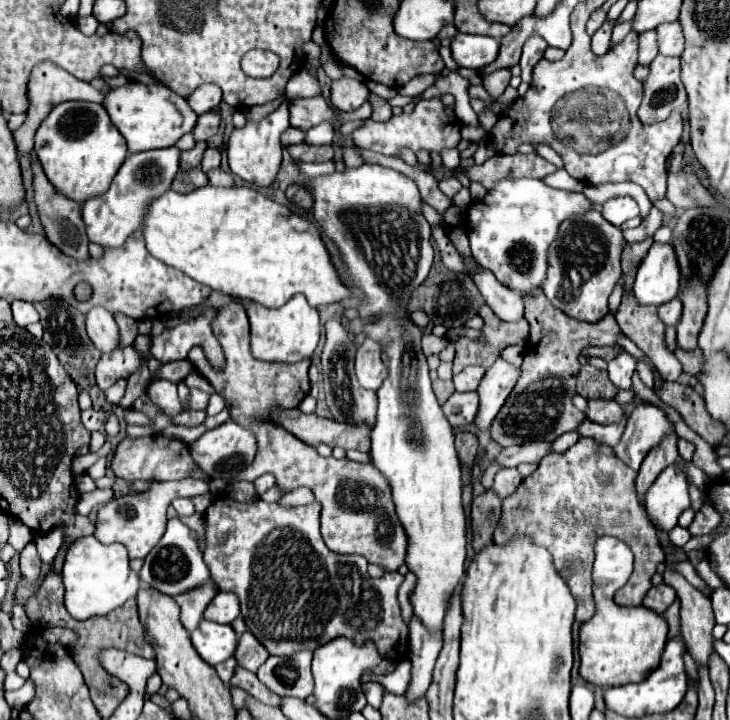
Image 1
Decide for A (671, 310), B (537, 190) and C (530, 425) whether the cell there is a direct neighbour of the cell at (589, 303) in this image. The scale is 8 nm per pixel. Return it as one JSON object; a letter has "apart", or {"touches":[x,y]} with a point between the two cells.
{"A":"apart","B":{"touches":[552,242]},"C":{"touches":[568,314]}}

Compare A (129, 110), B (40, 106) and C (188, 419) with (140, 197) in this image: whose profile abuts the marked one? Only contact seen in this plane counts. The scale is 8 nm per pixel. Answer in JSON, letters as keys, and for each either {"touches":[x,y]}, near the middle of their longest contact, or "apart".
{"A":{"touches":[151,150]},"B":"apart","C":"apart"}

